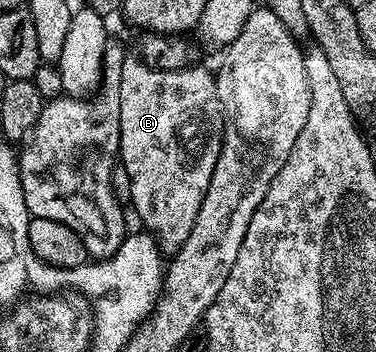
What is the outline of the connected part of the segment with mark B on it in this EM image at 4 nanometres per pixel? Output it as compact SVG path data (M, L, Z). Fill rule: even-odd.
M127 56L120 71L120 127L118 128L118 157L128 167L132 179L130 205L143 221L145 232L158 243L163 254L173 255L192 235L200 203L212 183L212 171L222 146L224 114L215 74L206 69L185 67L162 71L148 67L137 56Z

